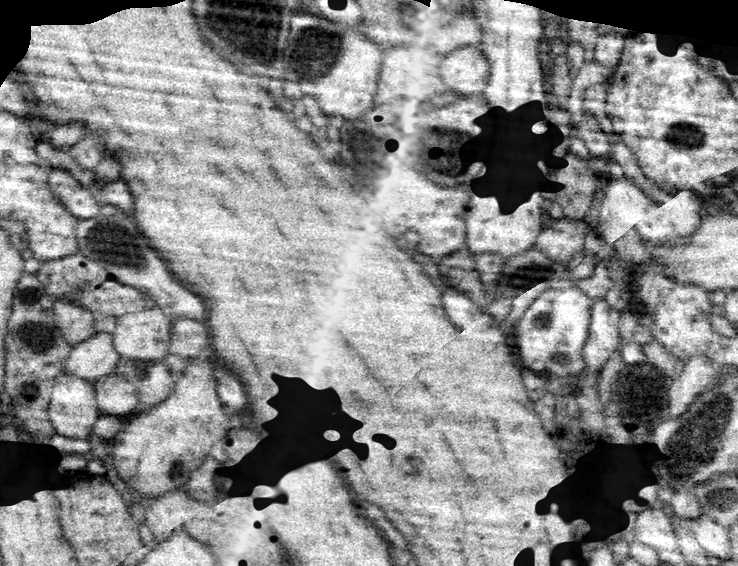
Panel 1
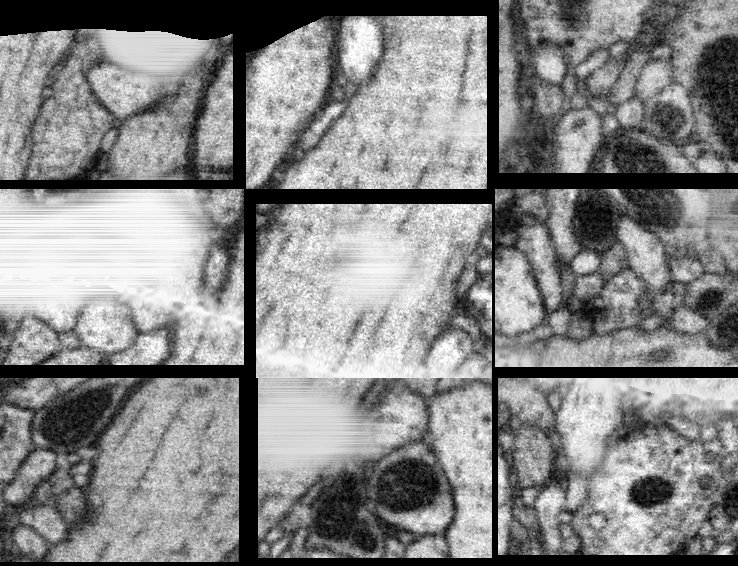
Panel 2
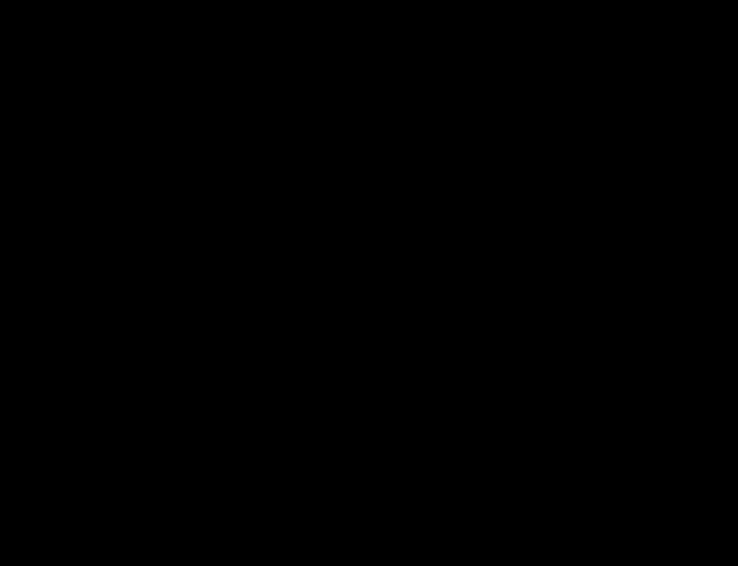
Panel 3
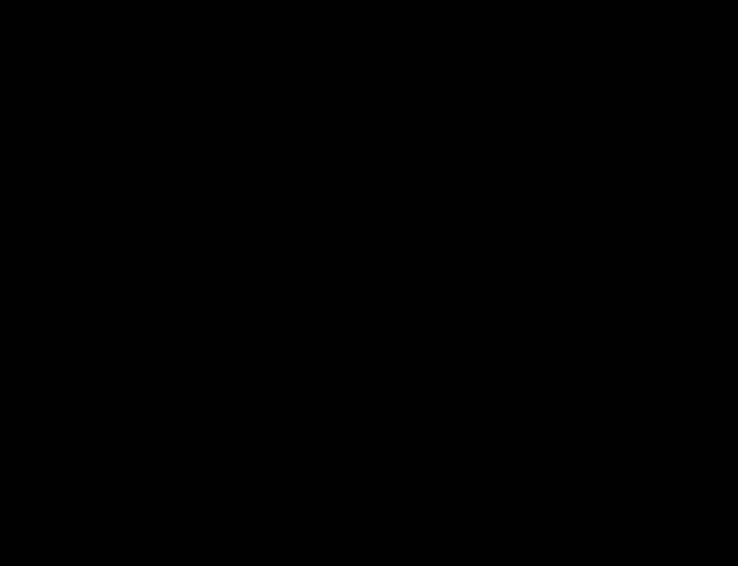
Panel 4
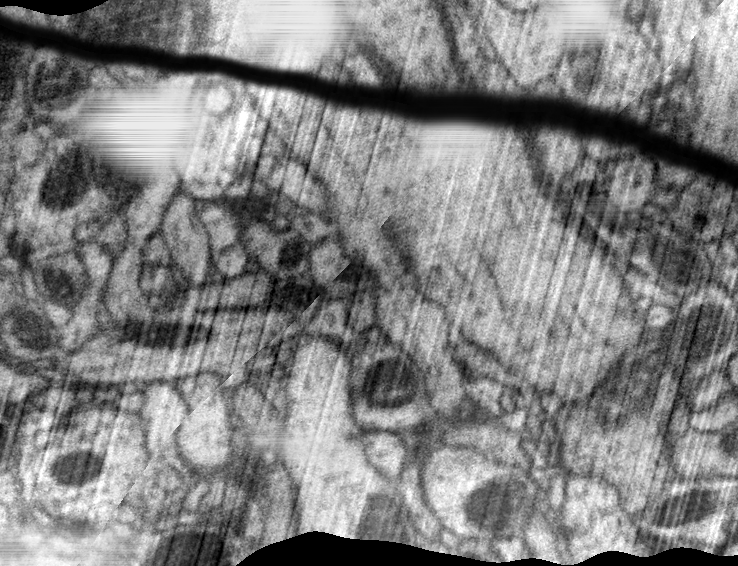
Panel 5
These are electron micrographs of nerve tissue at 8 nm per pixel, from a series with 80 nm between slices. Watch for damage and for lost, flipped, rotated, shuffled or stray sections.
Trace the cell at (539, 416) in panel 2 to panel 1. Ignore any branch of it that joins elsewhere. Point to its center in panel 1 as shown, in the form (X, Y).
(564, 239)

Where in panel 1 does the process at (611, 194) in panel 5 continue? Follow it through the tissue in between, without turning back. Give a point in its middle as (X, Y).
(142, 337)

